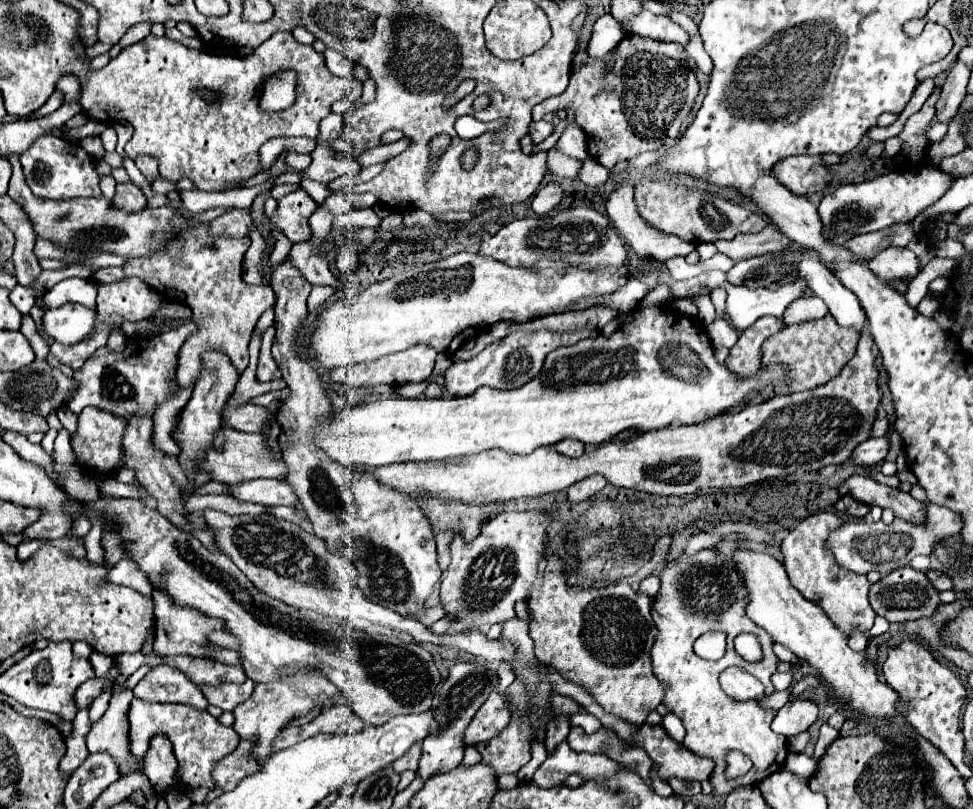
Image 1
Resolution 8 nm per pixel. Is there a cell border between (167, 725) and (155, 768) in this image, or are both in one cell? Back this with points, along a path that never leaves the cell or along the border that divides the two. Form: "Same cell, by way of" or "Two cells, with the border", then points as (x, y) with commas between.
Two cells, with the border (144, 773), (147, 752), (150, 748), (152, 737), (160, 735), (166, 736), (170, 740), (175, 758), (178, 762), (178, 768), (176, 772)

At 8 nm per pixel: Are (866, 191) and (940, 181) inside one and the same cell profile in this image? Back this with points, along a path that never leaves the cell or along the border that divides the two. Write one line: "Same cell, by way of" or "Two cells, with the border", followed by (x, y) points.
Same cell, by way of (922, 192)

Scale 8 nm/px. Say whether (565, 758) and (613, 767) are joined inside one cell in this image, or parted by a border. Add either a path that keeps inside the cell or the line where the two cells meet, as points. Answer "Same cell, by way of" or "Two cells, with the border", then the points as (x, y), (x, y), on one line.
Same cell, by way of (599, 769)

